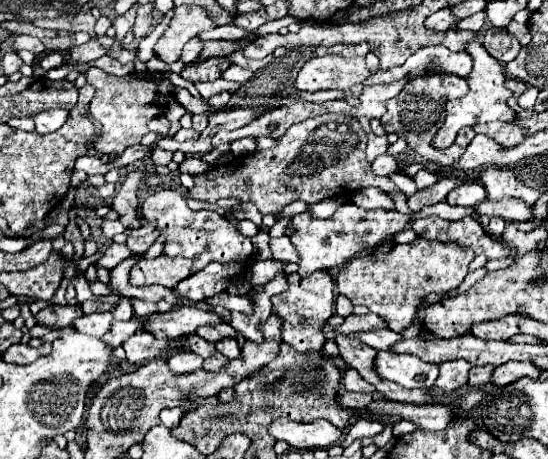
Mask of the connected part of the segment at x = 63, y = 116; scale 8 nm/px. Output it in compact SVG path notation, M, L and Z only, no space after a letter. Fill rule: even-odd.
M52 109L52 111L42 111L40 115L34 117L36 121L36 131L38 133L52 133L56 129L60 129L68 119L68 111L66 109Z

